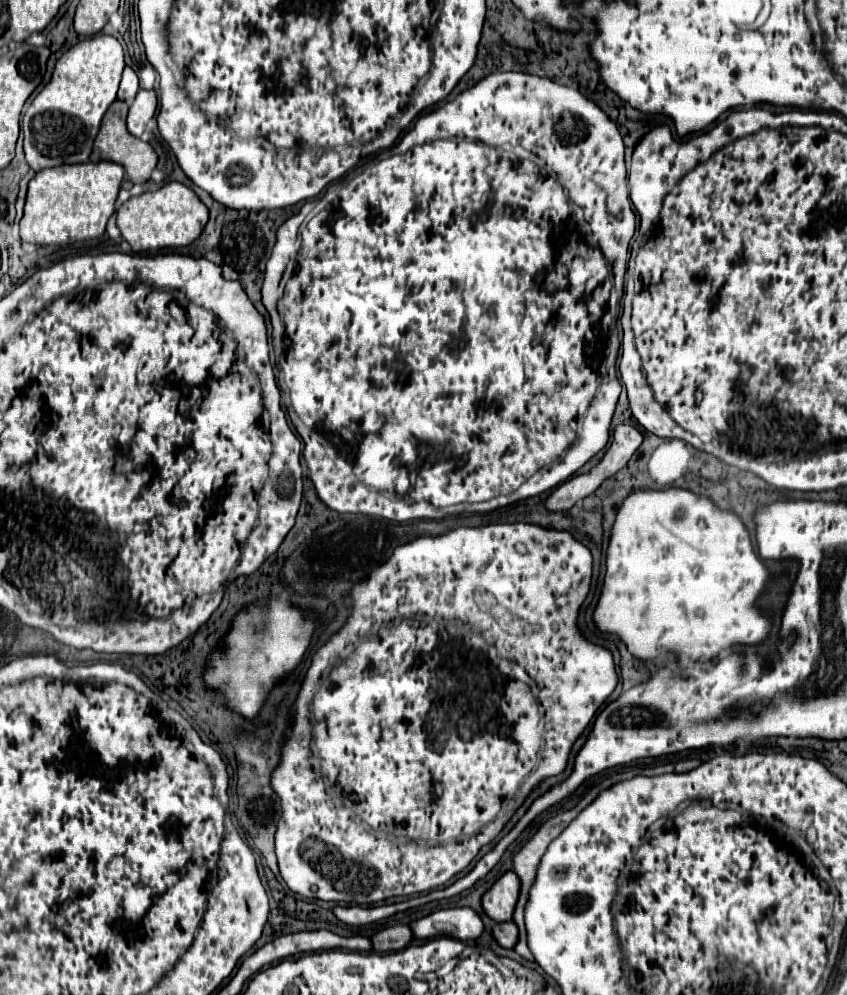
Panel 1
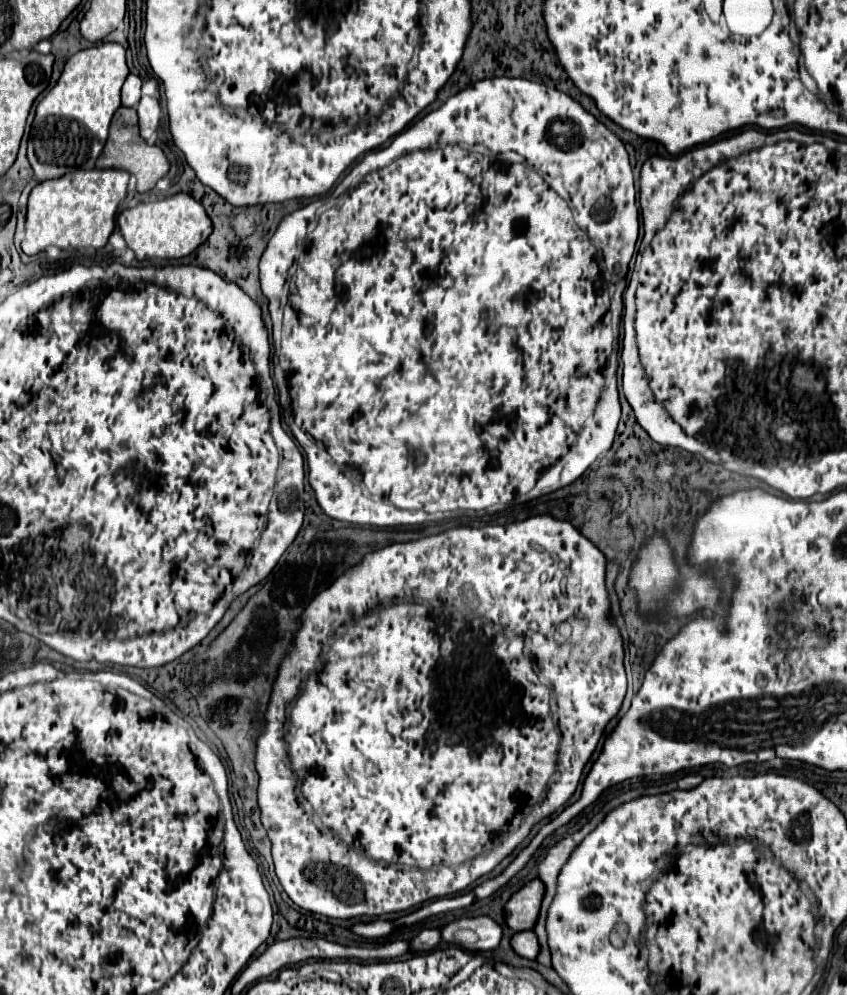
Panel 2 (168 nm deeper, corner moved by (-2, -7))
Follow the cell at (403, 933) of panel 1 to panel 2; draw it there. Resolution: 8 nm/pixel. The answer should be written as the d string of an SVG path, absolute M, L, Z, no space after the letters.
M431 928L431 930L423 930L419 936L415 936L411 940L411 950L413 952L429 952L429 950L437 948L439 944L441 944L441 930Z

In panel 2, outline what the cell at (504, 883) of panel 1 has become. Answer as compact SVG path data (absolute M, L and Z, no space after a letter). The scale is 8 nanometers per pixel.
M541 880L525 884L517 894L513 894L513 898L505 906L507 926L515 932L533 930L541 910L543 896L545 896L545 884Z

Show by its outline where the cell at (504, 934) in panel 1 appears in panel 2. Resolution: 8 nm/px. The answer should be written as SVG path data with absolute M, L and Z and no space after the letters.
M533 930L513 934L511 946L513 946L513 950L515 950L519 956L529 958L529 960L535 960L535 958L539 956L539 950L541 950L539 940L537 940L537 934L535 934Z

